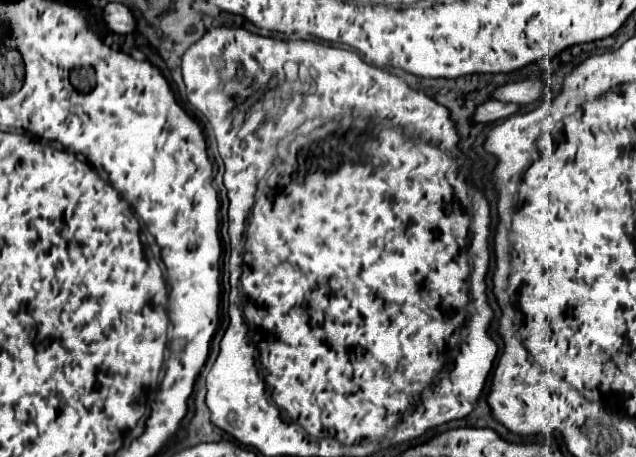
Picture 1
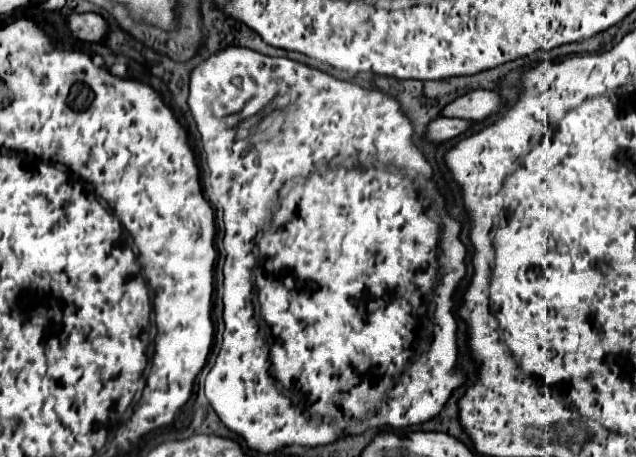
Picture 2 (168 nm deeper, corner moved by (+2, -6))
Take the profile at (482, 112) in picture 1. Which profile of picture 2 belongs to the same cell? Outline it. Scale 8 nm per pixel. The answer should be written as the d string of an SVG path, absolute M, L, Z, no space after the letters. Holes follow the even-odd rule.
M436 118L434 122L430 122L426 136L432 142L444 142L444 140L450 140L454 136L460 136L470 126L472 126L472 122L464 120L464 118Z

